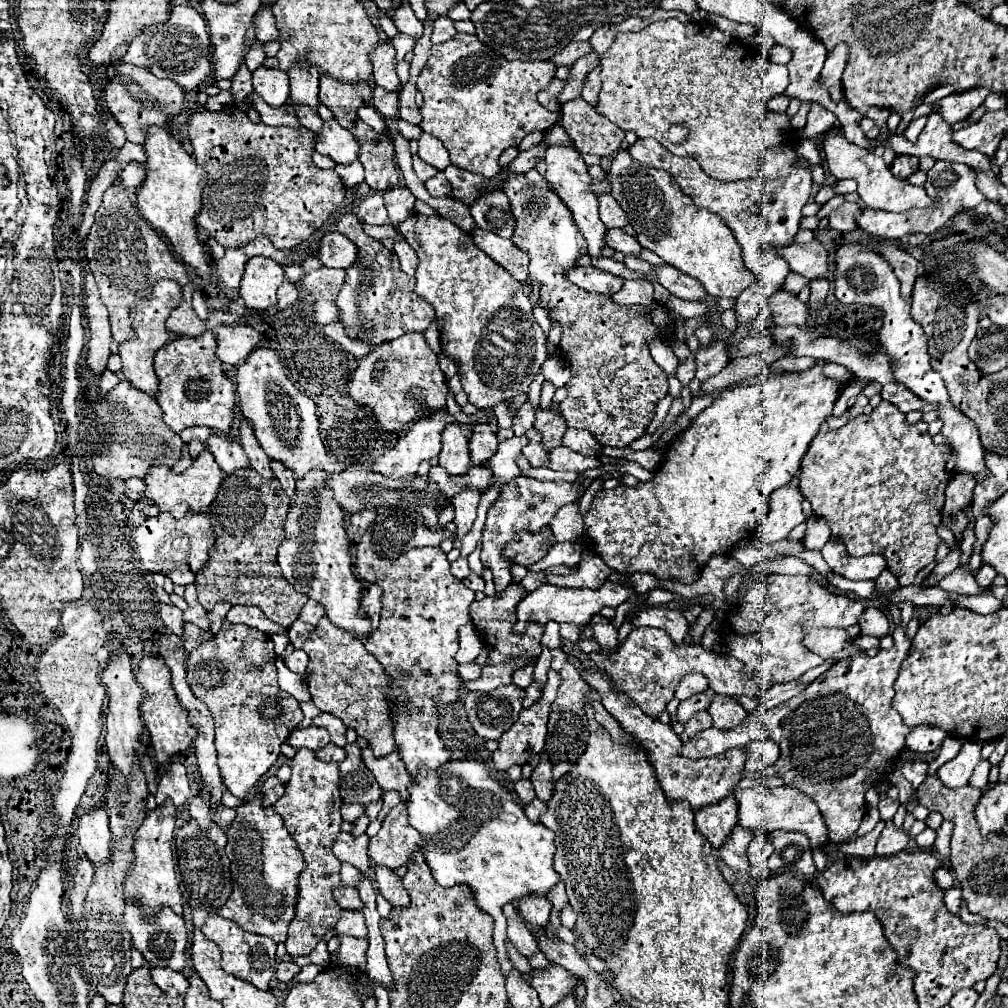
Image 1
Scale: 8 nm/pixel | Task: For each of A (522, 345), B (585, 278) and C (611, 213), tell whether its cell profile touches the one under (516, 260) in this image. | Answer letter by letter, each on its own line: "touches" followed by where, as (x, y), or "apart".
A: touches (494, 260)
B: apart
C: apart

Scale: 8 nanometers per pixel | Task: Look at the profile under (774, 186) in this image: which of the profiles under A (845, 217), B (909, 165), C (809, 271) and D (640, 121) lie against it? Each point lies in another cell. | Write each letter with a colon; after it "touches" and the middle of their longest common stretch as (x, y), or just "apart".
A: apart
B: apart
C: touches (780, 255)
D: touches (697, 162)

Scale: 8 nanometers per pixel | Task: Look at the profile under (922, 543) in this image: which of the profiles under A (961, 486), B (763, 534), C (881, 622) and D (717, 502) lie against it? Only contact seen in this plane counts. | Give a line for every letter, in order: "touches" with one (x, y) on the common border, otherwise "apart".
A: touches (944, 497)
B: touches (799, 491)
C: apart
D: touches (805, 453)

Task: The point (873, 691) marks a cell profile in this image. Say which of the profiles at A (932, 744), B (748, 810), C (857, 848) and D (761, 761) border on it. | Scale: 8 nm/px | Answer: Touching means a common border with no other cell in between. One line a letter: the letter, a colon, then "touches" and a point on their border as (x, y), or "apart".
A: touches (906, 737)
B: touches (815, 803)
C: touches (846, 841)
D: touches (768, 739)

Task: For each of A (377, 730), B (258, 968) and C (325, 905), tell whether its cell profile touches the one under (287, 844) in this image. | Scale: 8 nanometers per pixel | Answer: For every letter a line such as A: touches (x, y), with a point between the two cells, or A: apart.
A: apart
B: touches (244, 929)
C: touches (301, 870)

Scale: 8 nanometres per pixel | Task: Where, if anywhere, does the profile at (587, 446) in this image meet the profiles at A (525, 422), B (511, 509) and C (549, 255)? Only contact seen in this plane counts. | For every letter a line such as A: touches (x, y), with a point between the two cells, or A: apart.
A: apart
B: apart
C: touches (588, 431)

